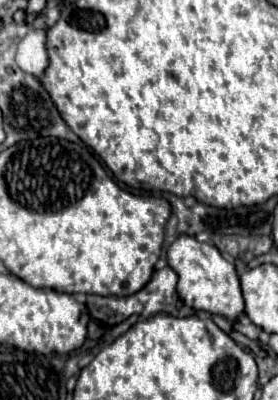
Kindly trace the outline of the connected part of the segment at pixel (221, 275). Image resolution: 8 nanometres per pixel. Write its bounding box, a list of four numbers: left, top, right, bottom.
[167,234,245,322]

